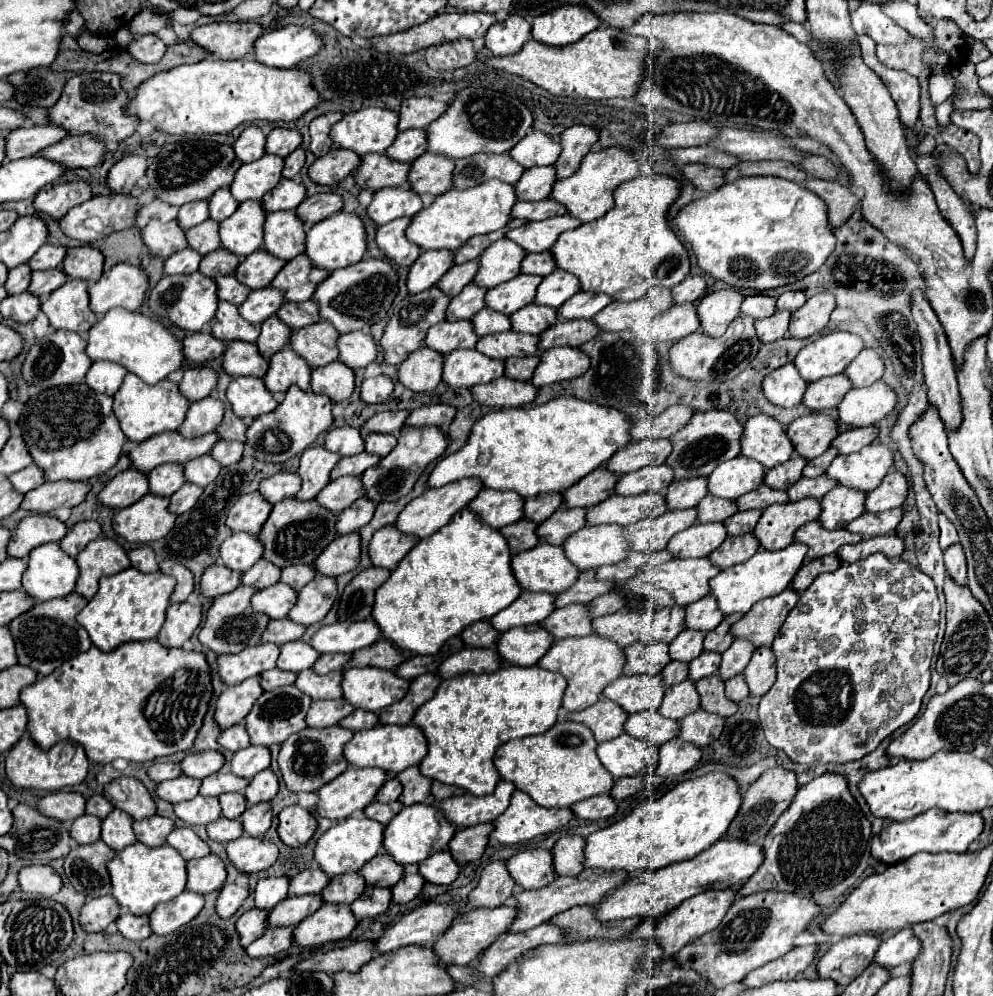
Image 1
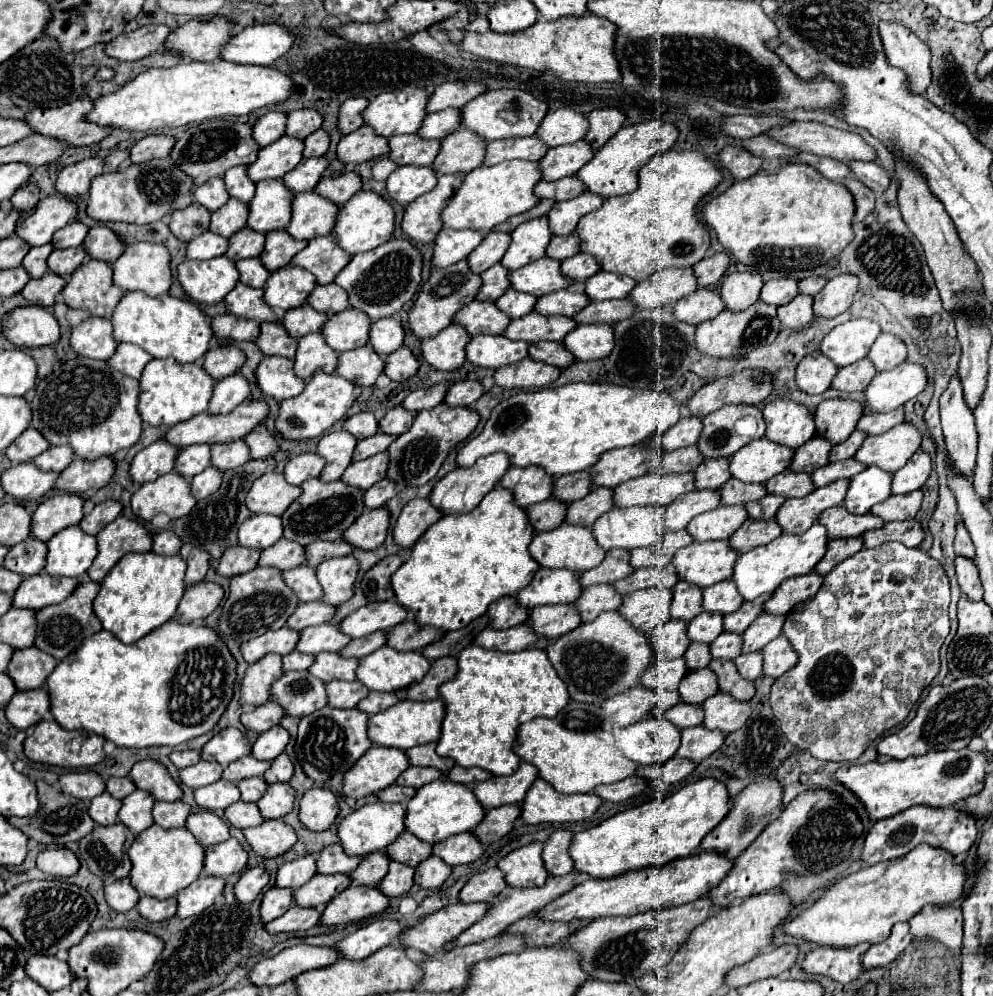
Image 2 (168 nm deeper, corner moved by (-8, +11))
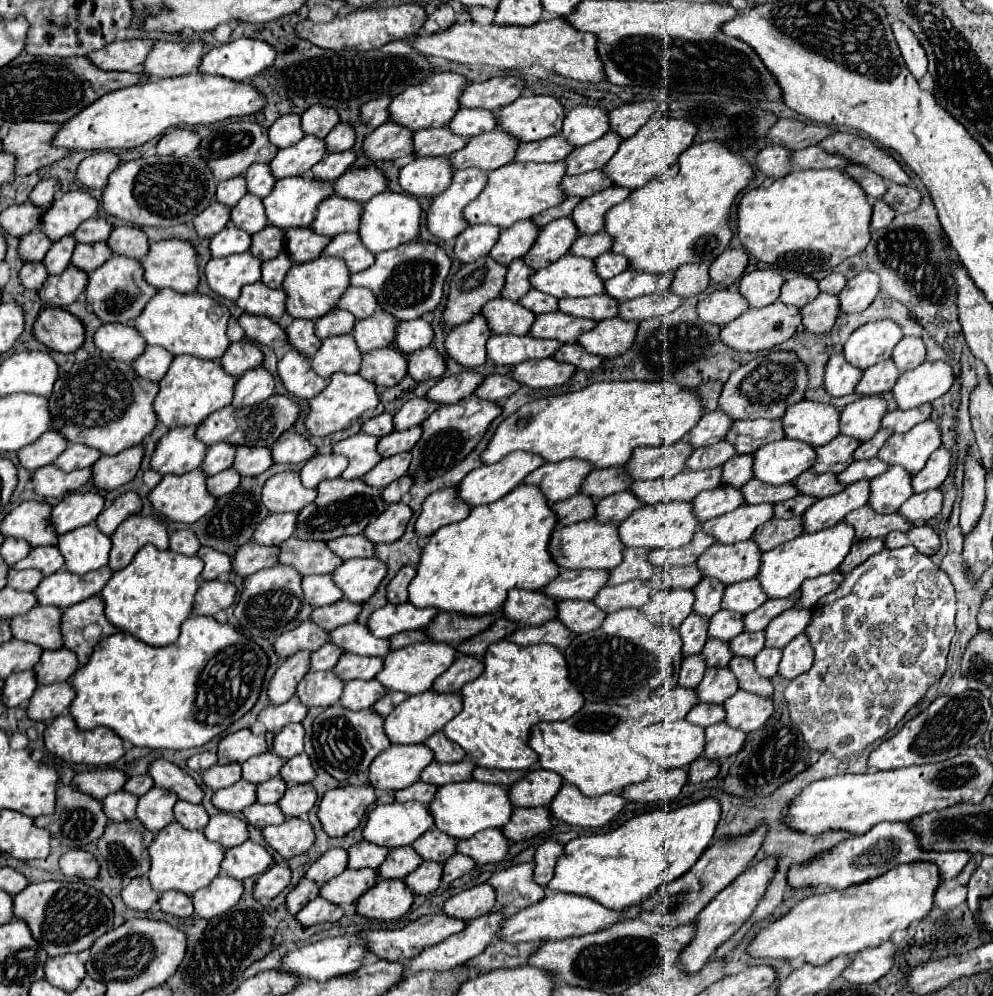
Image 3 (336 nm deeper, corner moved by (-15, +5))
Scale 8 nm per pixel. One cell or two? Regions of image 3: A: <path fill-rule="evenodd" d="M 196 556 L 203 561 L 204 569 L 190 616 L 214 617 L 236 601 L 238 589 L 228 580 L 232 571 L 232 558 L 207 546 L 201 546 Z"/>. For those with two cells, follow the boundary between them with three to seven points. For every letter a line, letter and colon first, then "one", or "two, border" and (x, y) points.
A: two, border (227, 579), (213, 579), (200, 580)

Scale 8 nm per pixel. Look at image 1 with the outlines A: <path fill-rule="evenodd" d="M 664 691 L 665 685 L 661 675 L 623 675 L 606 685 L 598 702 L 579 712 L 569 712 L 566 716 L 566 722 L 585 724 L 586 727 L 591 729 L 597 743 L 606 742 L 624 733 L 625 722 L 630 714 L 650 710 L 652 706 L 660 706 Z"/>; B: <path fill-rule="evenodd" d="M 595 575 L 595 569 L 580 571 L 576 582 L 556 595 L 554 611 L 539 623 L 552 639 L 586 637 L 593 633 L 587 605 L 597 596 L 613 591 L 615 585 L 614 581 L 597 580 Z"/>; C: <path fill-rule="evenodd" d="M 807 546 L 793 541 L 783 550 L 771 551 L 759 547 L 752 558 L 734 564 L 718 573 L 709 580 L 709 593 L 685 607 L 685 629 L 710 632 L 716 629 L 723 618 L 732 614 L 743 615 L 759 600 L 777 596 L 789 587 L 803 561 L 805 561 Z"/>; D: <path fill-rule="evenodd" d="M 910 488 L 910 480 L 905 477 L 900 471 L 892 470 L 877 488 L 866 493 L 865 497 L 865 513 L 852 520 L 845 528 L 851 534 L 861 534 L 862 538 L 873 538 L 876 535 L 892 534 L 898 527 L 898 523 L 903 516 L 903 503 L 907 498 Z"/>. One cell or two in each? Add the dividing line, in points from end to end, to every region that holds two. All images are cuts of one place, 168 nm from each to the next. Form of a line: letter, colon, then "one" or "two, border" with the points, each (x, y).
A: two, border (601, 697), (615, 701), (629, 714)
B: two, border (586, 605), (572, 603), (555, 609)
C: two, border (709, 592), (715, 599), (717, 607), (725, 615)
D: two, border (900, 507), (878, 512), (865, 512)

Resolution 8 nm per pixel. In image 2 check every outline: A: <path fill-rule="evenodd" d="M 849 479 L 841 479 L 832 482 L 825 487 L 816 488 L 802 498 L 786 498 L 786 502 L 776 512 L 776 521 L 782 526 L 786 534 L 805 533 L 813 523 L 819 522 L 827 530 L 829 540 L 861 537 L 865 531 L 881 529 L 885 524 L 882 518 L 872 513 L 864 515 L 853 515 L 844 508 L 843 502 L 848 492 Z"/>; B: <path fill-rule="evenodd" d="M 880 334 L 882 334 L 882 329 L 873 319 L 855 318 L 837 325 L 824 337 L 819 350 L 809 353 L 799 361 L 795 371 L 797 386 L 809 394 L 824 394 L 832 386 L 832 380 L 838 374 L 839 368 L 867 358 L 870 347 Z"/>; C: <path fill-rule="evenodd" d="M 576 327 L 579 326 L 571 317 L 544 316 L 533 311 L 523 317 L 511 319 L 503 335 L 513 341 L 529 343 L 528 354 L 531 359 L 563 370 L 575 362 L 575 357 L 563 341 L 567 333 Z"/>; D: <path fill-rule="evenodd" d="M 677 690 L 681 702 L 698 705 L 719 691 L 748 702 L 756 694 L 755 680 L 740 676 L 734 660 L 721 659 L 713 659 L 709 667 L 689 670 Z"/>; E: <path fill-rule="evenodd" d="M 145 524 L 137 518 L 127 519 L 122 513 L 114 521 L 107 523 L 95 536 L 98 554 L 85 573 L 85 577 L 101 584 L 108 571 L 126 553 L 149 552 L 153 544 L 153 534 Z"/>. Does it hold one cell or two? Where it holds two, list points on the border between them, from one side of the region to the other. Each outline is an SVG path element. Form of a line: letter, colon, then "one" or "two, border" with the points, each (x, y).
A: two, border (842, 504), (826, 508), (819, 515), (818, 521)
B: two, border (818, 350), (827, 356), (838, 368)
C: two, border (562, 342), (540, 340), (529, 344)
D: two, border (709, 667), (716, 675), (719, 690)
E: one

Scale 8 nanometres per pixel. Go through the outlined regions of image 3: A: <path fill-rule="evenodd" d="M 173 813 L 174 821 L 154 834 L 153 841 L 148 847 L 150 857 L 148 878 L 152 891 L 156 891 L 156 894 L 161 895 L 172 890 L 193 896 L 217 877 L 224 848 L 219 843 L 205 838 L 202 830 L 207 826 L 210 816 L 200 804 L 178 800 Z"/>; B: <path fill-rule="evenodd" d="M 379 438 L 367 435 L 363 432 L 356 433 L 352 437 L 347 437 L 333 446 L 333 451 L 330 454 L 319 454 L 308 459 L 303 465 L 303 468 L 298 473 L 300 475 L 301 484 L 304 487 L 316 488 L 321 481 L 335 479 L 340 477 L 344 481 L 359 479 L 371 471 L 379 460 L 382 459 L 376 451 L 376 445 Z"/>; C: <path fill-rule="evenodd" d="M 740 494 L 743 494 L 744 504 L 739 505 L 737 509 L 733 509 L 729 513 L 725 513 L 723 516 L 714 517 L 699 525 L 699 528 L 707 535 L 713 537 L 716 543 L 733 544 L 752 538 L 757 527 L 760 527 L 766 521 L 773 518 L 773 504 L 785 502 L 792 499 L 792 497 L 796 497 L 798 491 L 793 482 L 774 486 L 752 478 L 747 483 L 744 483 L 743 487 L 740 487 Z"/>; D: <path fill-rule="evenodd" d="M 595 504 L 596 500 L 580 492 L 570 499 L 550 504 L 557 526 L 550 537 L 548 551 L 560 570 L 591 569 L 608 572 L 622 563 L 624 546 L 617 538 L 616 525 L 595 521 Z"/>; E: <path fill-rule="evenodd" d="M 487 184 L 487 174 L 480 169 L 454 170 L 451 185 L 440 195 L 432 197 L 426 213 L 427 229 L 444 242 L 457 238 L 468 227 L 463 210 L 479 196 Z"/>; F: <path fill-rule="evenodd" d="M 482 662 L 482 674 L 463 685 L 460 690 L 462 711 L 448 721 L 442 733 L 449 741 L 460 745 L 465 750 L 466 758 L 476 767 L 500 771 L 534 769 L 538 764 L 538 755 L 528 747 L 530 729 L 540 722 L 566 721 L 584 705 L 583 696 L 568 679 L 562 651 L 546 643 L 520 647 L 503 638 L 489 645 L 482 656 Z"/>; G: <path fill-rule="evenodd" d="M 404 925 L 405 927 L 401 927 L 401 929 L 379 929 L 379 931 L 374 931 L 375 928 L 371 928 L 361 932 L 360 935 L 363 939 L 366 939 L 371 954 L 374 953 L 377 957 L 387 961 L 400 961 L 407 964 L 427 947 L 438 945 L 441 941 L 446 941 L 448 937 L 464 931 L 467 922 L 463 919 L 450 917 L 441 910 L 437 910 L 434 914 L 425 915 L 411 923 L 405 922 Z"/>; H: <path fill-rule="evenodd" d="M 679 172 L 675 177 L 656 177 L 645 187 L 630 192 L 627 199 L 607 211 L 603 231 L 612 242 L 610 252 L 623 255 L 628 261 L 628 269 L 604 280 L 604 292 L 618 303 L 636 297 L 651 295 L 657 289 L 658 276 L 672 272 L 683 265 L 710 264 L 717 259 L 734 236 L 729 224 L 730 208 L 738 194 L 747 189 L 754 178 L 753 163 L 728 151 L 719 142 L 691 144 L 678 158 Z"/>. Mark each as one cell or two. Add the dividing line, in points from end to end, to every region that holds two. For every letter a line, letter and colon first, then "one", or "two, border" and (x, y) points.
A: two, border (174, 821), (184, 828), (201, 831)
B: two, border (331, 452), (342, 454), (347, 459), (346, 466), (340, 473), (340, 476)
C: two, border (744, 504), (761, 502), (772, 504)
D: two, border (593, 518), (579, 520), (571, 524), (557, 525)
E: one
F: one
G: one
H: two, border (628, 268), (643, 272), (657, 276)

